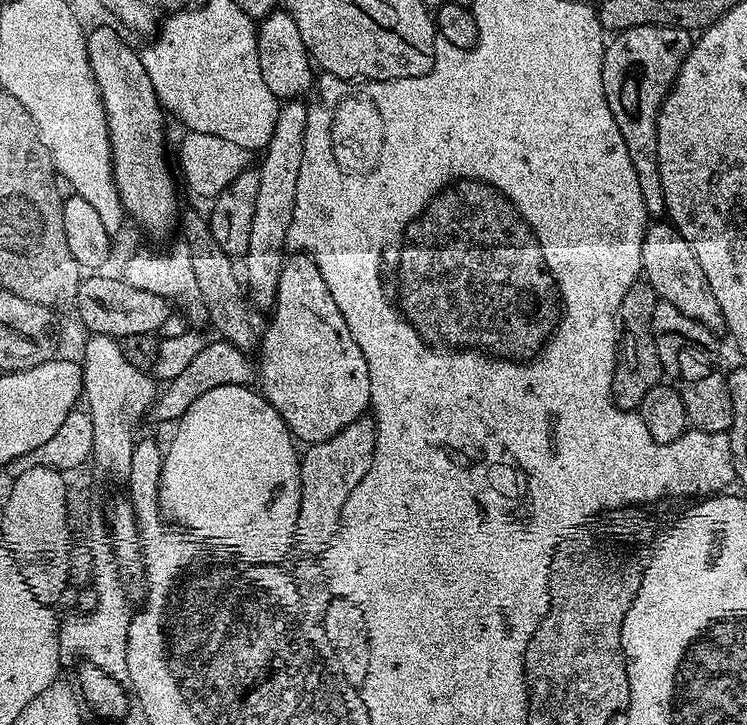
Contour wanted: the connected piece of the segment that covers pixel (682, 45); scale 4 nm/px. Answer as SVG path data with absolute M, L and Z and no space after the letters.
M634 26L625 32L615 33L604 49L602 90L606 94L610 114L614 114L614 122L618 122L622 142L626 142L630 162L634 162L634 174L638 174L644 205L652 218L665 215L662 178L658 170L656 119L693 43L693 37L681 28Z

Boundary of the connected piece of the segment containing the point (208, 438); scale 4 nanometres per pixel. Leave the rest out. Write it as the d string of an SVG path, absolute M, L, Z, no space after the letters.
M227 384L218 386L218 390L210 390L202 394L186 410L186 414L181 416L175 425L176 433L172 436L172 441L166 444L164 453L164 465L160 475L160 506L163 515L167 517L173 525L179 526L189 533L195 534L201 540L207 540L237 556L239 560L245 560L251 564L274 564L279 565L280 560L288 556L288 551L293 551L296 539L296 527L298 526L298 506L300 505L300 458L297 441L292 432L286 426L284 419L270 406L270 402L265 396L260 395L255 387L248 384Z

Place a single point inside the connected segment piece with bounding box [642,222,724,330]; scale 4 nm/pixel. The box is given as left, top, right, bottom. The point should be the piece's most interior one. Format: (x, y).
(668, 264)

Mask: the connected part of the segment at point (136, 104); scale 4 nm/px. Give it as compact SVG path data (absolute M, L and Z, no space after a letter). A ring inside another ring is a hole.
M96 28L86 36L86 54L94 82L100 91L102 106L108 123L108 137L112 151L112 177L120 192L120 201L125 213L132 216L152 236L164 236L178 224L176 208L176 180L168 169L168 156L164 153L164 120L166 113L160 107L160 100L154 94L150 74L142 66L142 58L137 49L132 49L112 28Z

